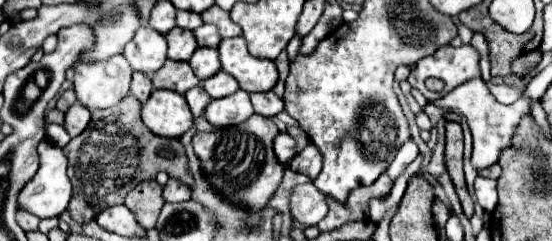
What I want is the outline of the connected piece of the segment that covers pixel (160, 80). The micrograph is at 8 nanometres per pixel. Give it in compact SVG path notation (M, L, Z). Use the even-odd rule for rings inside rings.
M167 59L165 65L153 73L151 81L153 81L155 89L171 89L181 95L185 95L189 89L201 85L201 79L195 77L189 63L179 63L179 61L171 61L171 59Z

